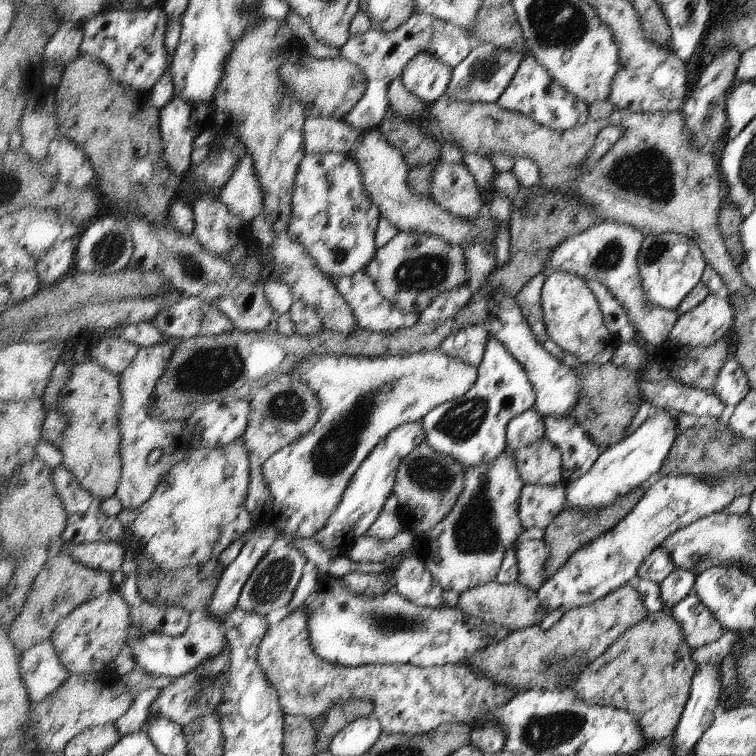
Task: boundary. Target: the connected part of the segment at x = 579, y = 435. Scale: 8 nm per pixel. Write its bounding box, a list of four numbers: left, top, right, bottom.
[543,414,602,482]

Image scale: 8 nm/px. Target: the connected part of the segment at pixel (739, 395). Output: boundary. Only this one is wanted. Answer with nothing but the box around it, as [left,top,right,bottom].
[712,358,751,414]

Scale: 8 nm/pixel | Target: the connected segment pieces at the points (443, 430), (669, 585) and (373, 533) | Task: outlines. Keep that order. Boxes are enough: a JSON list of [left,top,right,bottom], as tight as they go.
[[420,335,536,470],[660,567,696,608],[367,493,404,540]]

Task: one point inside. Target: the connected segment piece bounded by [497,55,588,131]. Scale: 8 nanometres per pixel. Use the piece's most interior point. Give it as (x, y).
(533, 93)

